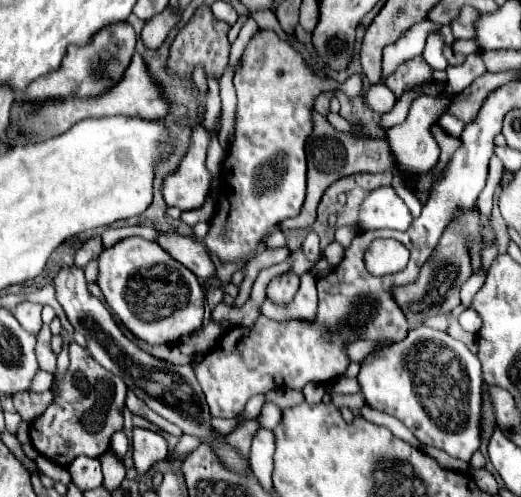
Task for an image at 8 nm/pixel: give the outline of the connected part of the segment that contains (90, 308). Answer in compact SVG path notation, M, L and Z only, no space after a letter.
M72 265L72 267L60 269L52 277L52 285L56 289L56 299L62 305L68 321L72 323L72 327L78 333L82 333L86 337L92 359L96 359L110 373L122 377L124 383L128 385L128 389L132 389L136 393L136 397L140 397L152 411L156 411L170 423L178 425L184 433L202 437L204 443L208 443L208 445L212 445L212 441L214 441L212 447L216 449L216 453L222 457L222 461L230 469L234 467L236 471L242 471L246 467L246 461L242 459L242 455L234 447L224 443L224 435L214 433L210 427L208 405L206 405L204 393L196 381L196 375L194 375L194 365L200 363L204 355L198 353L194 357L194 361L188 365L172 365L172 363L160 361L160 359L144 353L134 341L124 337L120 327L114 323L110 311L94 295L90 295L90 291L86 287L84 271L80 267Z

